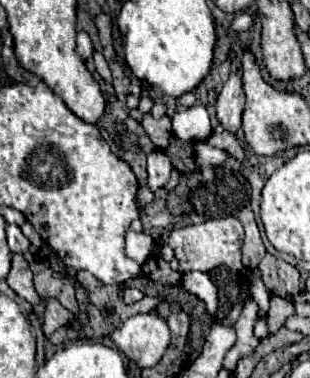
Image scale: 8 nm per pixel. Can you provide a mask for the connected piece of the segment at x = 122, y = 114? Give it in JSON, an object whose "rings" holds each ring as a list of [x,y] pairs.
{"rings":[[[112,96],[106,104],[106,112],[98,122],[100,136],[108,142],[112,154],[128,162],[134,170],[138,184],[146,186],[146,156],[156,150],[152,140],[140,122],[130,118],[126,102]]]}

